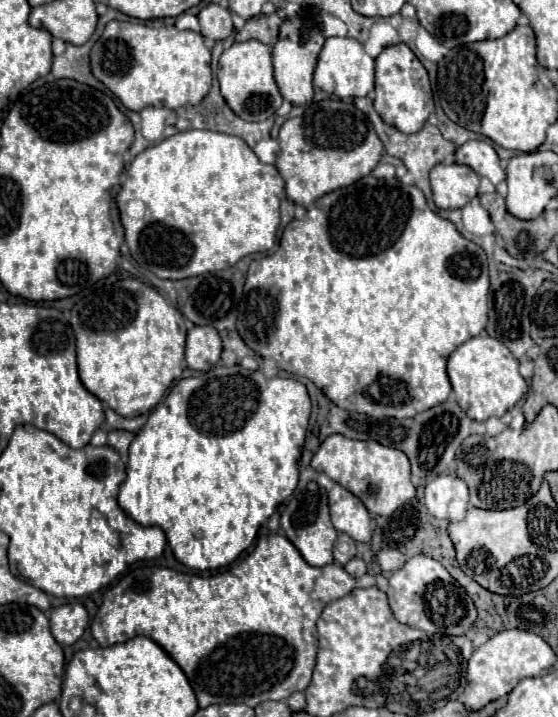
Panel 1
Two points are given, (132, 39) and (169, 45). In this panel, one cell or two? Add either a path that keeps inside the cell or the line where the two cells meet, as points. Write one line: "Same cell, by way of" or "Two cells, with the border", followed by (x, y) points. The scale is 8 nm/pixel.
Same cell, by way of (148, 46)

